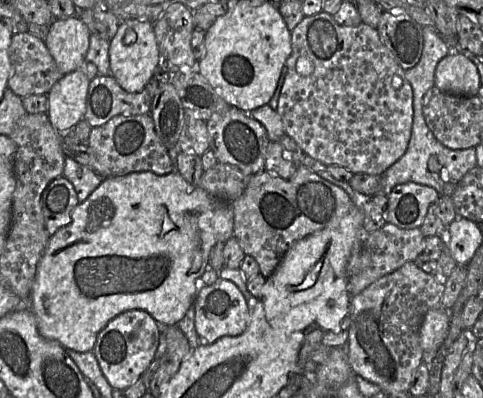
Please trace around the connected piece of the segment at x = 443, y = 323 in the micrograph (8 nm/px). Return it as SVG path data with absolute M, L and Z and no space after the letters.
M443 307L429 310L420 326L420 346L423 351L423 363L432 362L438 349L449 333L449 313Z

